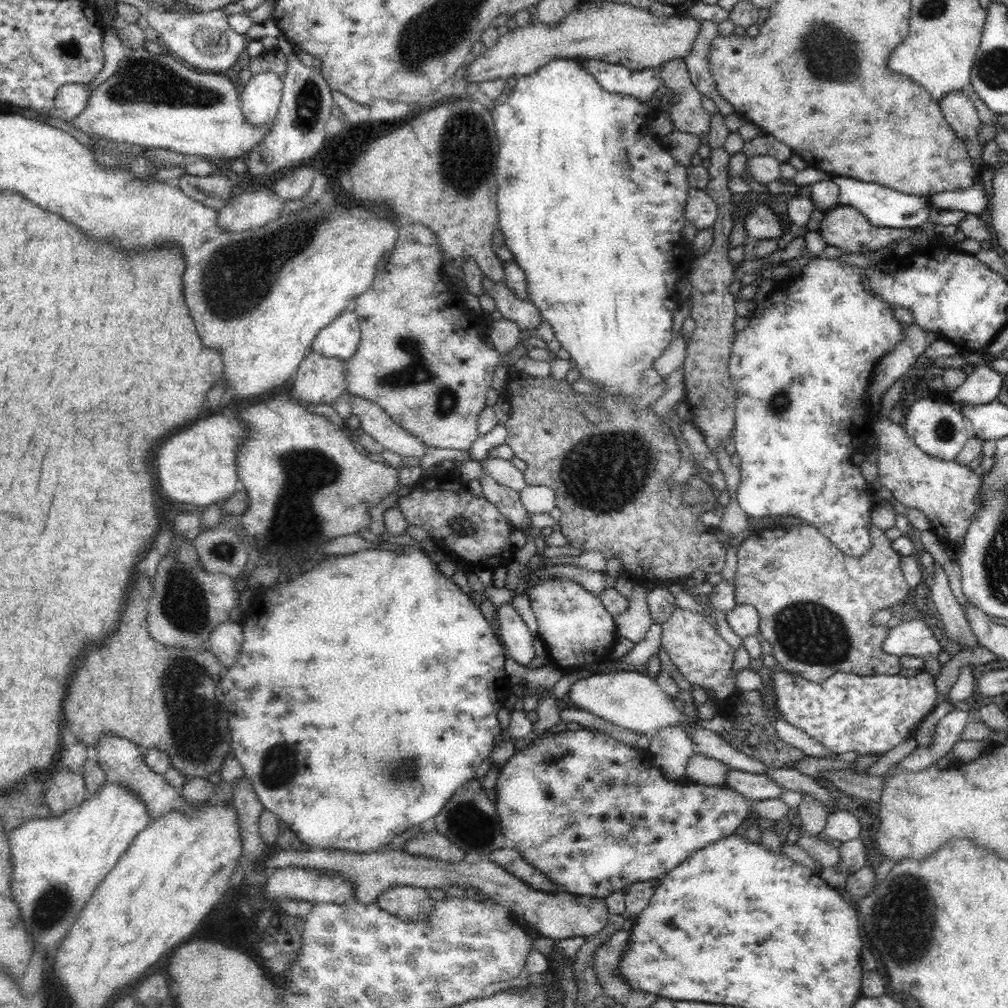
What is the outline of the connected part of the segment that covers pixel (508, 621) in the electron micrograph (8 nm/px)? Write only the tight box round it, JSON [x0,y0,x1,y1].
[495,602,535,667]

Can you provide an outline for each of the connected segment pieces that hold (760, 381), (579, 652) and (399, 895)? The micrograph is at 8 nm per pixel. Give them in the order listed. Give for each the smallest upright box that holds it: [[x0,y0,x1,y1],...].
[[729,256,907,558],[529,578,618,670],[377,887,434,923]]

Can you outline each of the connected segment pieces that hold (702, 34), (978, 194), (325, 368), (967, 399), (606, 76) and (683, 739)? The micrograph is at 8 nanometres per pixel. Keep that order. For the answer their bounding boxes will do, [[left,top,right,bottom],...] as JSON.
[[685,20,732,115],[931,179,990,217],[289,352,345,404],[949,364,1003,404],[581,59,662,103],[646,727,696,784]]

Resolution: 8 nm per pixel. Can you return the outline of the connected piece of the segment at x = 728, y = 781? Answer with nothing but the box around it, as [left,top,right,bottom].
[722,769,782,802]

